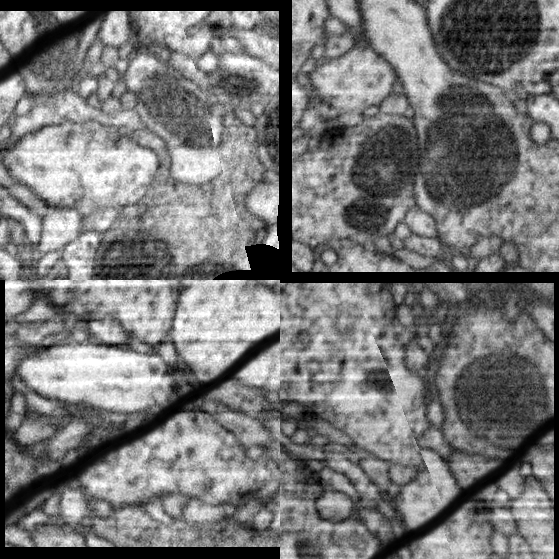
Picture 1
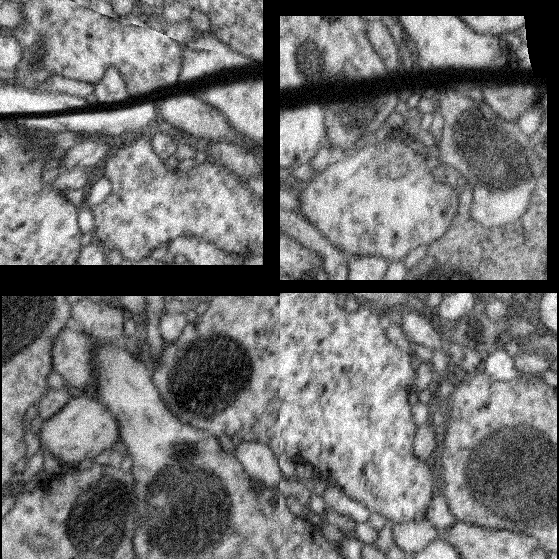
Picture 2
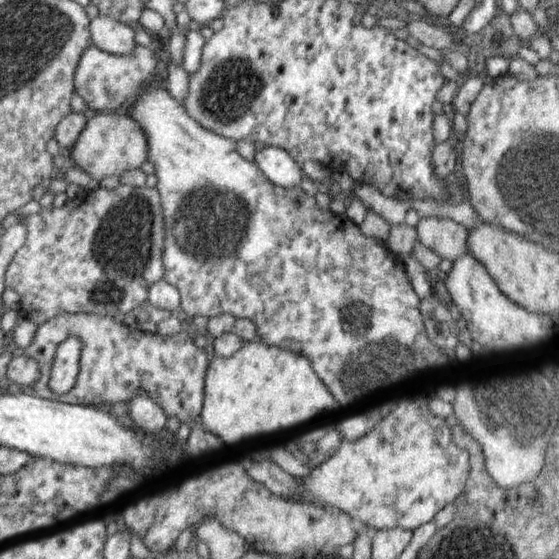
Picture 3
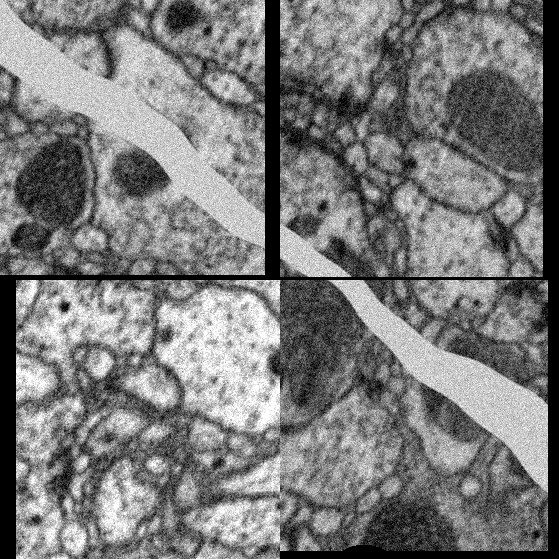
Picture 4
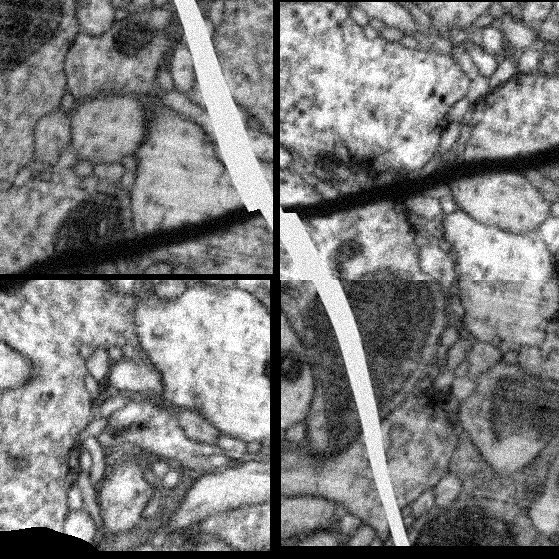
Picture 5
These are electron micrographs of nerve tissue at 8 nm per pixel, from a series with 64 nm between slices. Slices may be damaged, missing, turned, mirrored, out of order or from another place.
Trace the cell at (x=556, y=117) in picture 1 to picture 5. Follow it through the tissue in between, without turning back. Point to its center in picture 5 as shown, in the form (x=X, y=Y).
(x=260, y=145)

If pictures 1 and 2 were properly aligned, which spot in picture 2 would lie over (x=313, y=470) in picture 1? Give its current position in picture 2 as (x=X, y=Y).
(x=320, y=544)

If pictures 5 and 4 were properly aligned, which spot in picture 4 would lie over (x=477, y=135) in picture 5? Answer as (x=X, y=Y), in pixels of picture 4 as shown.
(x=415, y=58)

